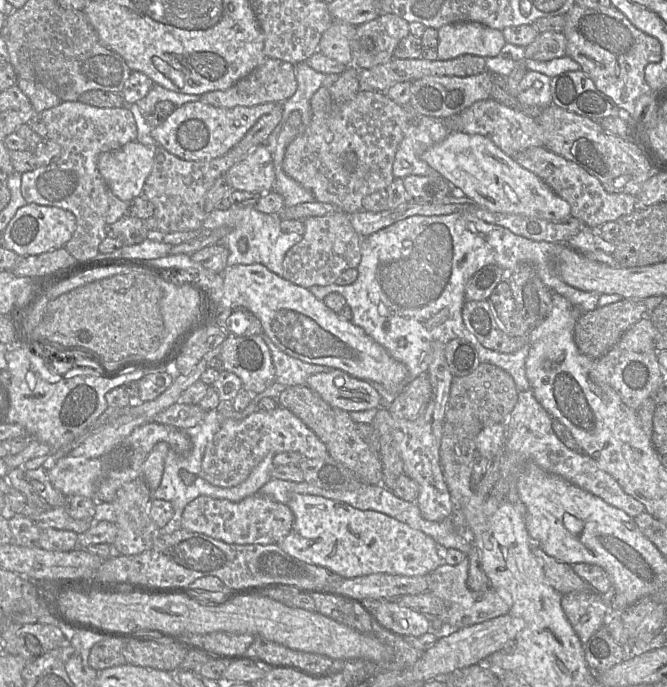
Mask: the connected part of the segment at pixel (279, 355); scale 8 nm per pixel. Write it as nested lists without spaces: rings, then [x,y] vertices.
[[[262,333],[262,338],[270,350],[275,370],[275,381],[285,386],[306,385],[308,378],[316,373],[329,372],[334,368],[303,362],[293,358],[279,348]]]

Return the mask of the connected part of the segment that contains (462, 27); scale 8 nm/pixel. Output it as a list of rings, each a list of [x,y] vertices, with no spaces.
[[[477,22],[446,24],[437,32],[439,41],[436,52],[439,61],[463,55],[493,58],[506,44],[502,31]]]

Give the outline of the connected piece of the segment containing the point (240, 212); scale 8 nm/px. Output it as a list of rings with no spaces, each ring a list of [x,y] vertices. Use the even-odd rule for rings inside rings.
[[[233,204],[227,210],[213,210],[210,212],[202,226],[205,229],[229,228],[229,234],[217,243],[224,245],[229,251],[227,267],[262,264],[271,272],[282,277],[283,260],[286,252],[300,242],[303,235],[285,233],[282,231],[280,224],[279,214],[266,214],[256,210],[254,206],[237,206]],[[242,238],[247,239],[248,249],[245,253],[241,253],[238,249],[238,242]]]

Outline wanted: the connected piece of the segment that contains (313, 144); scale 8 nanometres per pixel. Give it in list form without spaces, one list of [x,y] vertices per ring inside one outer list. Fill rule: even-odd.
[[[322,85],[312,96],[311,98],[311,110],[312,110],[312,118],[305,129],[305,131],[296,137],[287,147],[285,152],[285,157],[283,161],[283,169],[285,173],[293,178],[295,181],[299,182],[304,188],[309,190],[315,197],[316,201],[322,203],[328,203],[334,205],[339,211],[344,212],[348,215],[353,214],[355,212],[361,211],[363,209],[362,201],[363,199],[380,190],[386,190],[387,187],[394,180],[392,173],[392,166],[395,161],[395,155],[398,150],[400,143],[404,138],[404,133],[407,129],[408,116],[405,109],[395,102],[390,100],[385,93],[375,92],[375,91],[359,91],[358,94],[353,97],[351,100],[344,103],[336,103],[333,101],[328,88]],[[346,153],[354,153],[357,157],[357,165],[354,170],[347,170],[343,165],[343,157]]]

